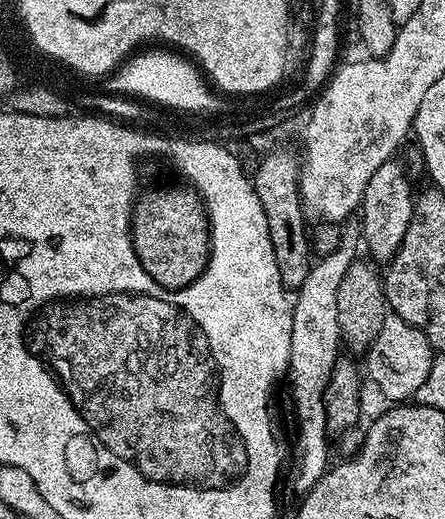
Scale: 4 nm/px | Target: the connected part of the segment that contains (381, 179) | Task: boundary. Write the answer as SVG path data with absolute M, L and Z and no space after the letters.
M396 158L388 159L383 165L379 165L379 169L375 169L375 173L371 173L371 181L367 181L367 189L359 208L359 235L363 240L363 247L365 245L369 250L368 258L381 265L388 264L403 243L403 233L407 233L407 225L411 225L413 216L415 191L409 188L409 179L397 162Z

